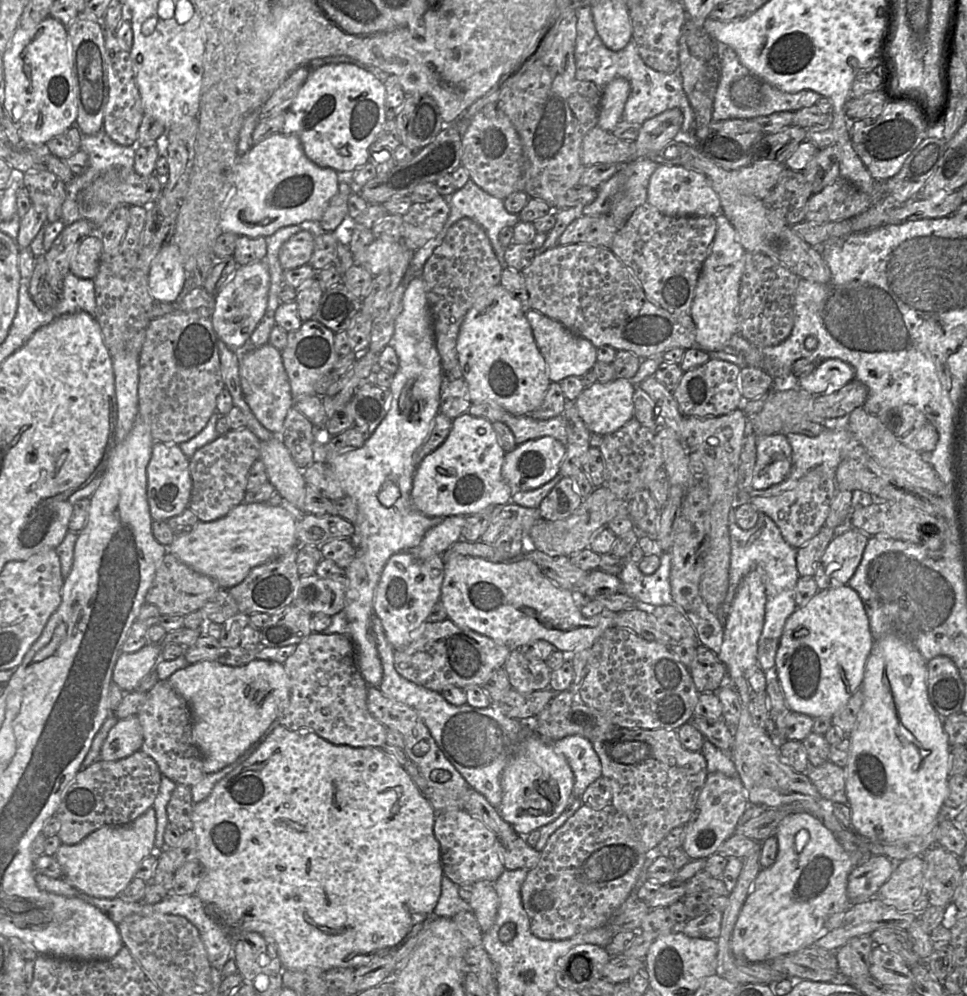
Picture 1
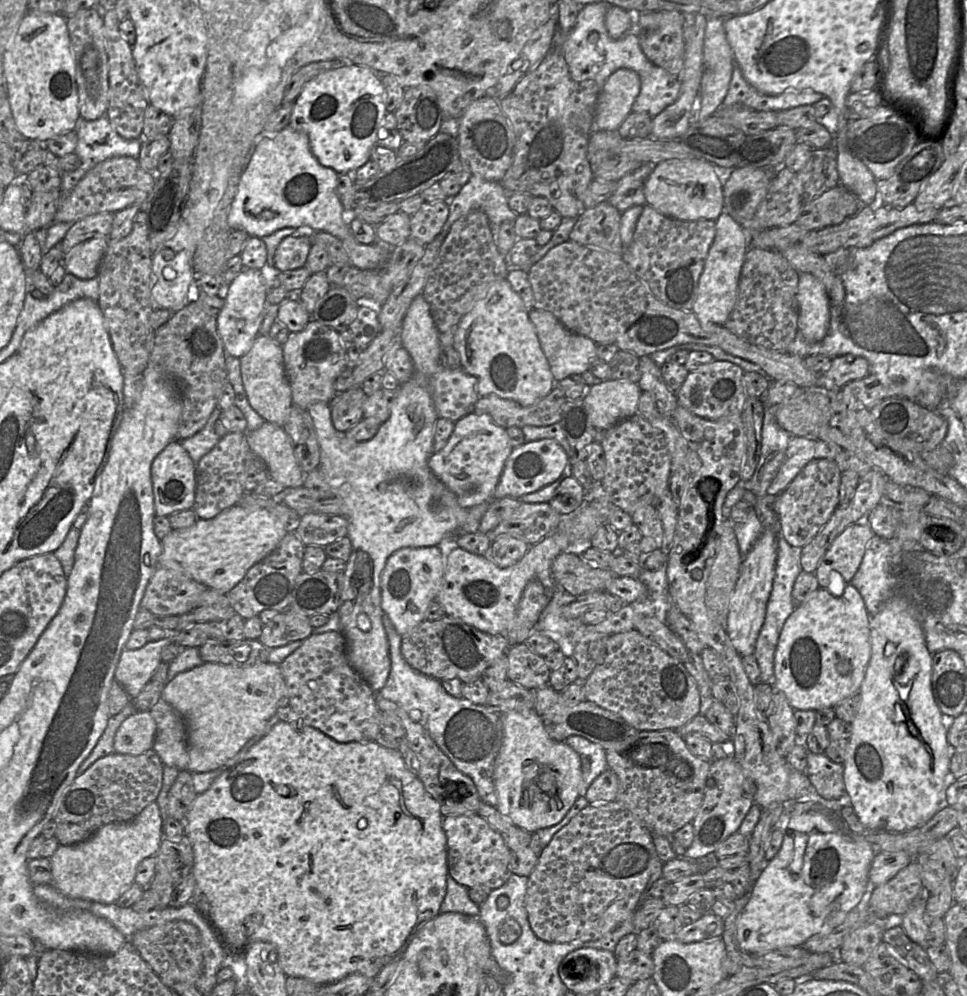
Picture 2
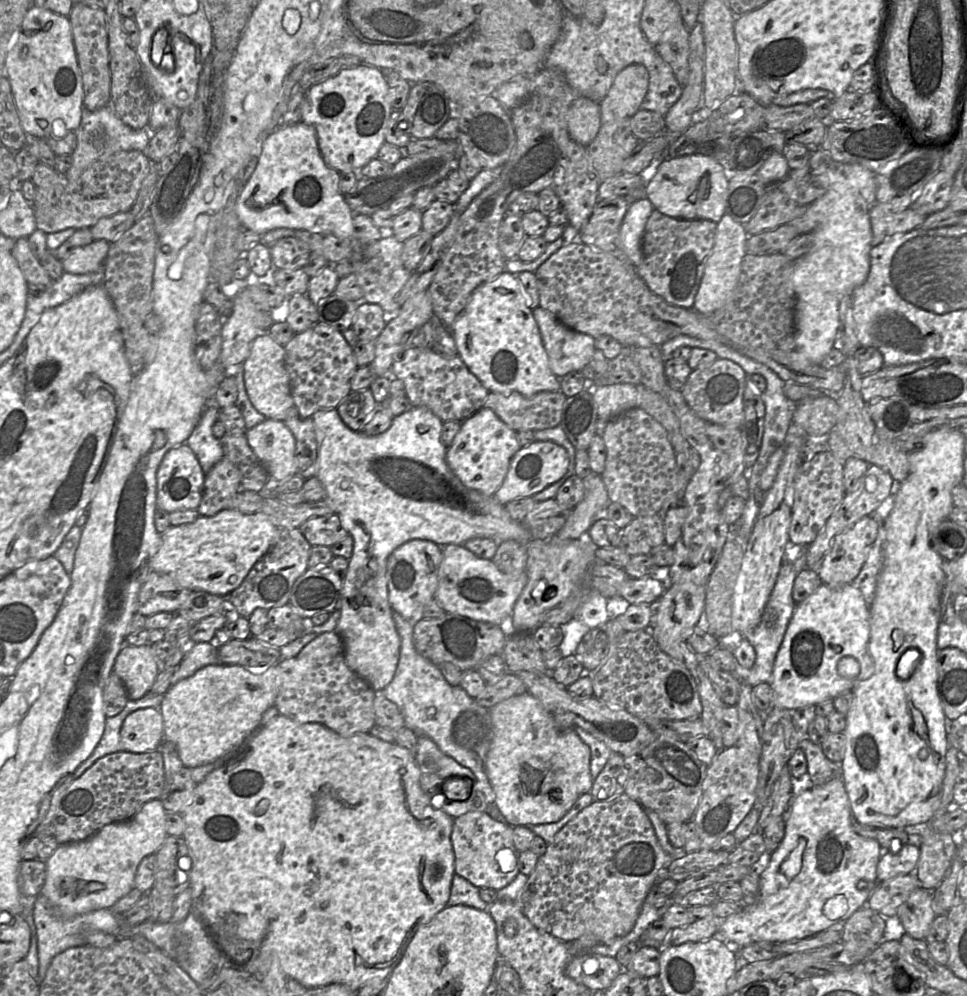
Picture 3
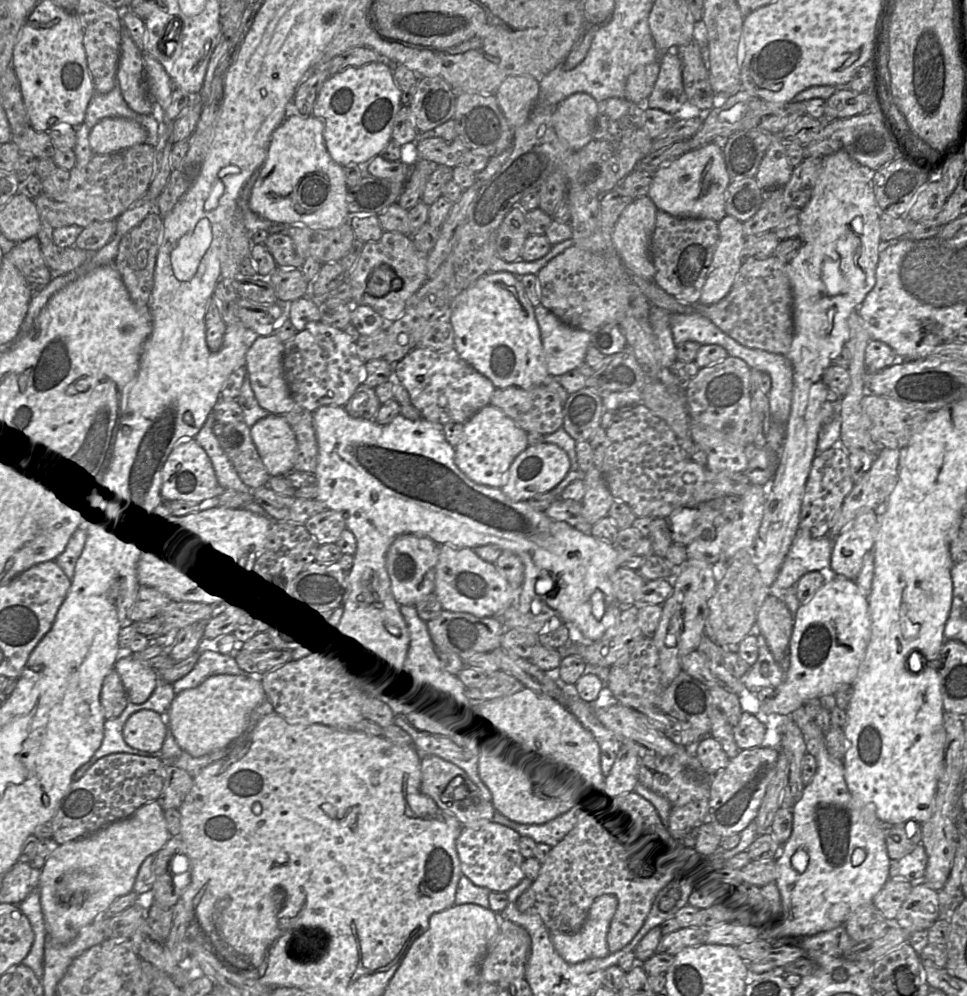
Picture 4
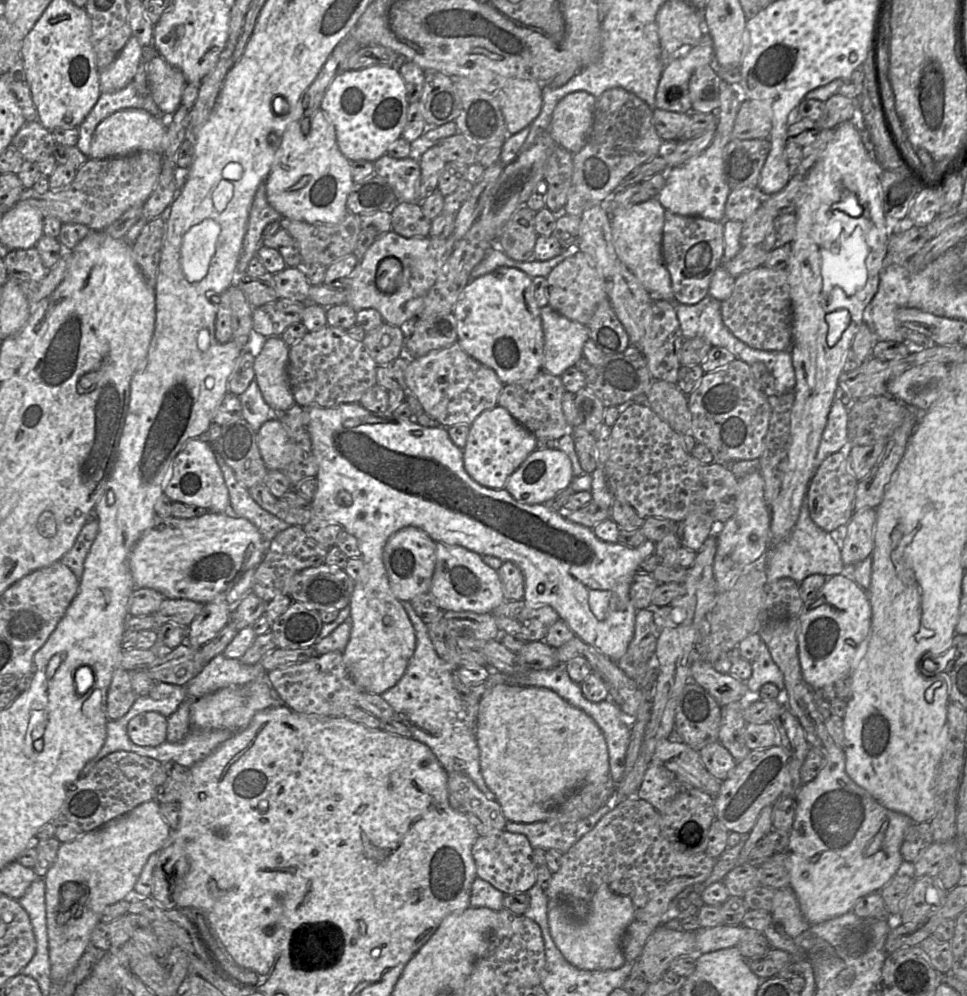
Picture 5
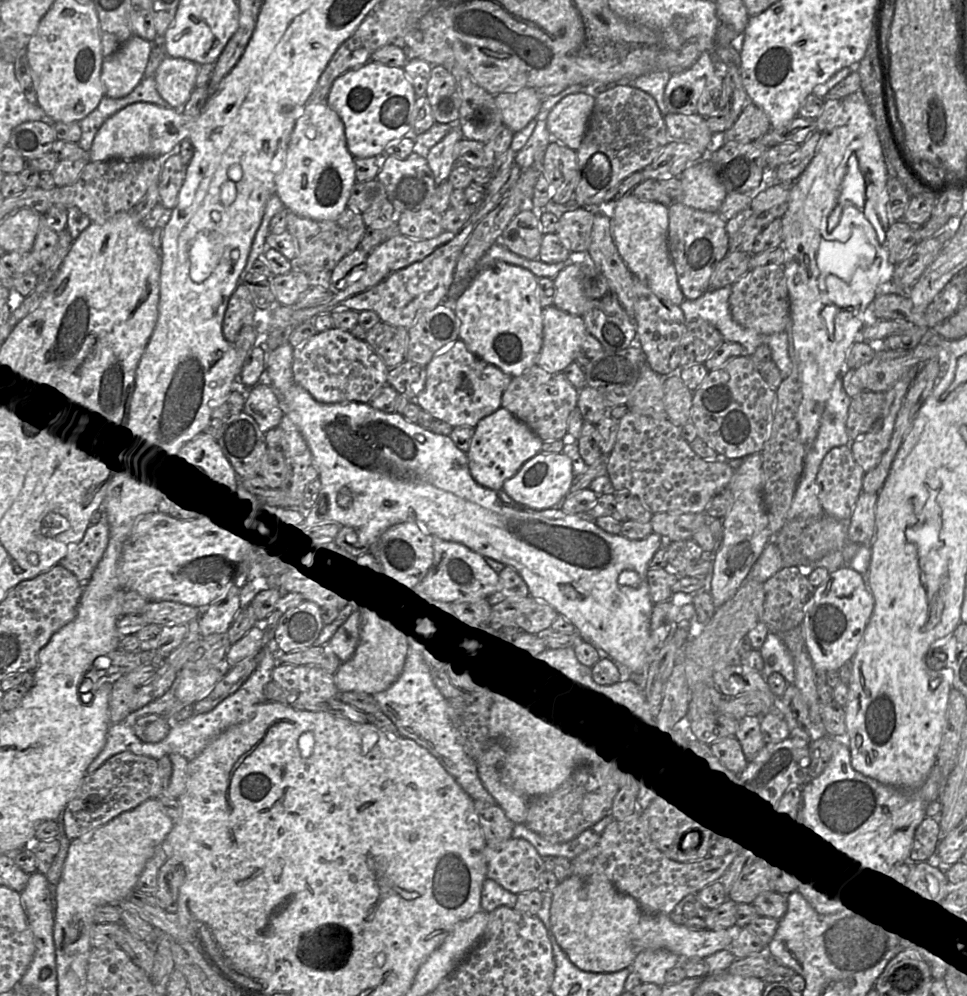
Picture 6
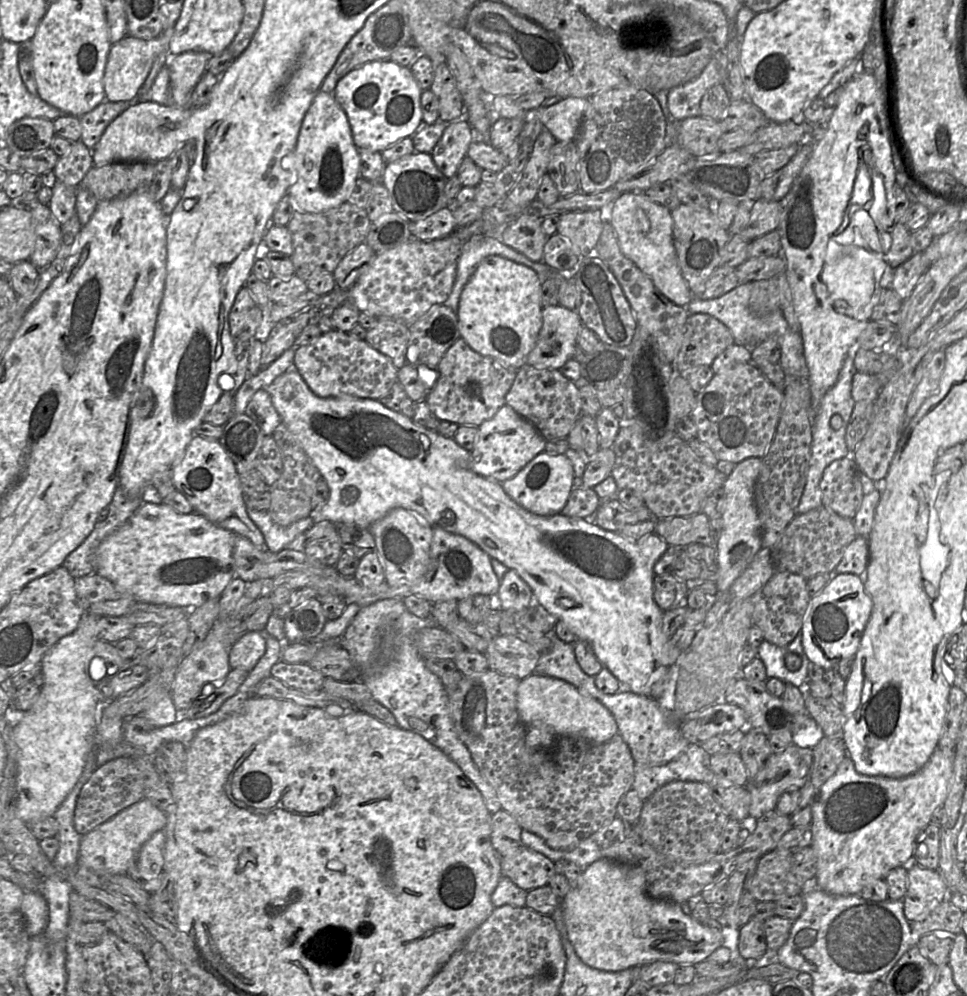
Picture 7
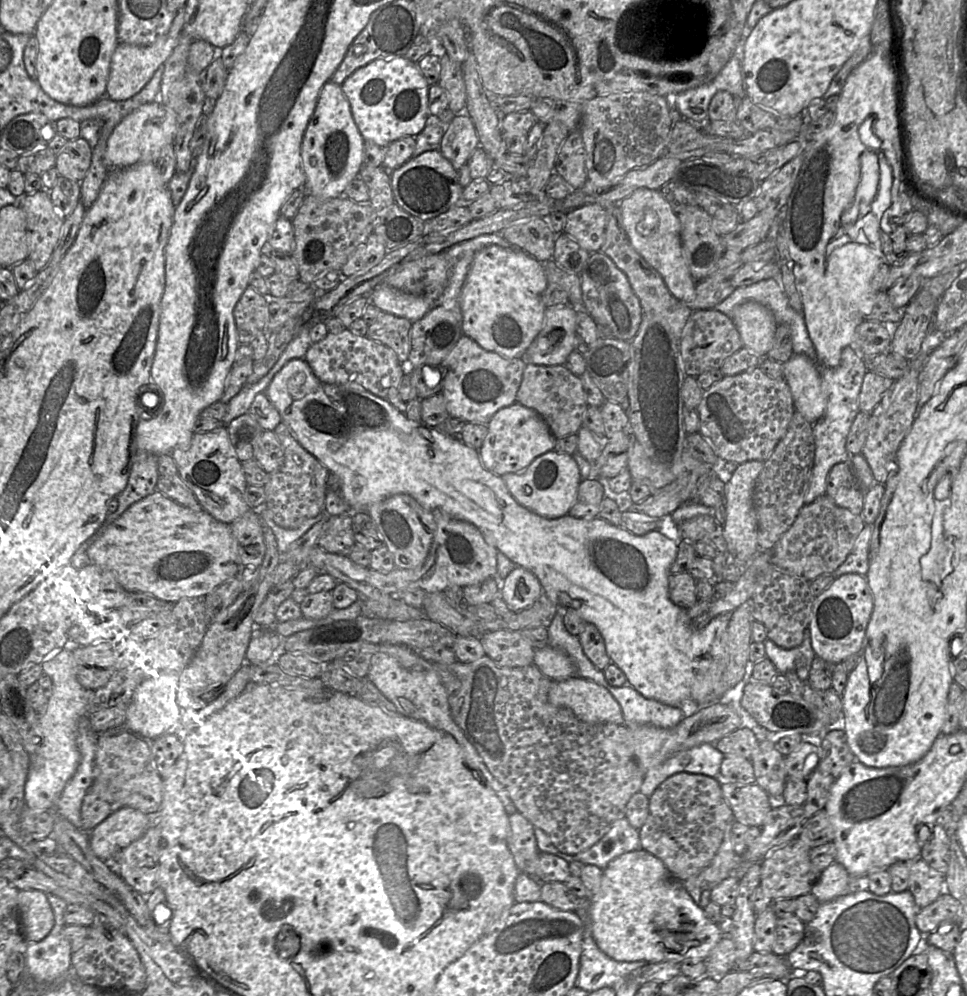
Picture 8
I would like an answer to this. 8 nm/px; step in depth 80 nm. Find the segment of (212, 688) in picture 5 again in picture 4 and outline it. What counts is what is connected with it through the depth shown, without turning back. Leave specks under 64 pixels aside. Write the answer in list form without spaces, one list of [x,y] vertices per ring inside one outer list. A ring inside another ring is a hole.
[[[203,648],[194,668],[184,677],[172,683],[179,692],[197,687],[213,675],[247,675],[237,664],[234,655],[225,655],[209,648]]]

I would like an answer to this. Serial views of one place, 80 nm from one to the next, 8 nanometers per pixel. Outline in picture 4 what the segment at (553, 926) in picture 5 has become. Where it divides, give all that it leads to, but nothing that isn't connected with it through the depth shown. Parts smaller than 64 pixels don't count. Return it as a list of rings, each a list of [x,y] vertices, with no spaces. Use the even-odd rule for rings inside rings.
[[[601,895],[595,899],[579,931],[573,934],[550,933],[557,953],[570,964],[607,957],[610,954],[607,933],[617,904],[614,895]]]

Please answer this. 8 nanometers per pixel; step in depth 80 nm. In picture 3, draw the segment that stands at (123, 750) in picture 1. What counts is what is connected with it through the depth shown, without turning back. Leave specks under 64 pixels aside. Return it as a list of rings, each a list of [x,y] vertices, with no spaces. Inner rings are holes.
[[[146,707],[130,713],[123,721],[120,738],[126,752],[159,750],[164,741],[164,722],[160,709]]]

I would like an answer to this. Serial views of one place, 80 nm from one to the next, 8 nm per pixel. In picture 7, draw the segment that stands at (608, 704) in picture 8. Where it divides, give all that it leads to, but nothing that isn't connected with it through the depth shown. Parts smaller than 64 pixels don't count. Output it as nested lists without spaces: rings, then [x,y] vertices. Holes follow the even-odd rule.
[[[531,674],[521,679],[516,702],[525,730],[528,725],[544,727],[551,731],[555,738],[579,739],[590,745],[603,744],[618,733],[616,721],[604,705],[558,678]]]

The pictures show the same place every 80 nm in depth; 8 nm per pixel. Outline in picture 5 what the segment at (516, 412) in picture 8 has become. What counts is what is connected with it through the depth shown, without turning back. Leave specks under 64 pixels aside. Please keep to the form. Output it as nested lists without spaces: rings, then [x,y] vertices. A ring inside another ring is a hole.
[[[496,406],[484,410],[469,426],[463,450],[463,464],[468,475],[478,484],[504,488],[509,476],[536,450],[537,437],[516,421],[507,409]]]

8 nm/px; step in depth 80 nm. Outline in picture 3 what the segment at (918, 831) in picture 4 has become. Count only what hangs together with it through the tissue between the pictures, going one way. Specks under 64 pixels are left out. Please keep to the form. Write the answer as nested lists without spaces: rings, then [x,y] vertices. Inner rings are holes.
[[[855,818],[853,827],[857,834],[878,841],[883,852],[898,853],[907,844],[921,846],[923,838],[920,835],[910,835],[905,828],[889,828],[884,826],[863,825]]]

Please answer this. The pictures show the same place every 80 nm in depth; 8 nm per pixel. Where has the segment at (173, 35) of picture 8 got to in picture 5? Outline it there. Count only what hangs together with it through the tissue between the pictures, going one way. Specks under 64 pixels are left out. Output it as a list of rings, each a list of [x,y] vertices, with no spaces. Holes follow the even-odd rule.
[[[131,36],[115,60],[100,71],[101,93],[112,93],[129,85],[144,56],[144,48]]]

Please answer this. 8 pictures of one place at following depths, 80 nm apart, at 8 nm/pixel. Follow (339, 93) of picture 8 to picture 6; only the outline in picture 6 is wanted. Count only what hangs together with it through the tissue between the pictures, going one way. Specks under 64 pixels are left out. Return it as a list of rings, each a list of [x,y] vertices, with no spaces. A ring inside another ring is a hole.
[[[326,102],[306,104],[291,133],[284,167],[275,178],[275,192],[287,210],[301,217],[318,221],[336,219],[348,208],[347,201],[357,182],[354,159],[347,148],[344,126],[338,114]]]

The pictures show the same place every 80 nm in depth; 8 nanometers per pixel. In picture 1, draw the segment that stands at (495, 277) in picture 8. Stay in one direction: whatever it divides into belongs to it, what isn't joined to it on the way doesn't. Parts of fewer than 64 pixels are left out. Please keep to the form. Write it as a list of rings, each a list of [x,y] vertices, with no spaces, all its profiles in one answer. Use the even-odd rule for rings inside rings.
[[[500,284],[481,296],[460,326],[457,359],[467,382],[471,403],[496,404],[515,416],[538,408],[551,380],[520,302]]]

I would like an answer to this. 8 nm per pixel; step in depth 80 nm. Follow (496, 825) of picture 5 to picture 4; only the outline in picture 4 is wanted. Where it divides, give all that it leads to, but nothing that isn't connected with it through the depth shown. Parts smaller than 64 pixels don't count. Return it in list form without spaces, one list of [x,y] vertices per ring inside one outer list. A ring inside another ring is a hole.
[[[436,755],[420,756],[422,791],[439,808],[451,813],[467,827],[479,827],[488,821],[493,821],[496,810],[492,802],[484,799],[478,786],[462,768]]]

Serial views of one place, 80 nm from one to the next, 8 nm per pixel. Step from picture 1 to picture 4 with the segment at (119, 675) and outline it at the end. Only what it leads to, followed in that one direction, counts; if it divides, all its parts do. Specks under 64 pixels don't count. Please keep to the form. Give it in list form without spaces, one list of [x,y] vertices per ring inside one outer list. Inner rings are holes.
[[[127,651],[120,655],[114,668],[122,679],[128,700],[133,703],[147,701],[158,685],[157,672]]]

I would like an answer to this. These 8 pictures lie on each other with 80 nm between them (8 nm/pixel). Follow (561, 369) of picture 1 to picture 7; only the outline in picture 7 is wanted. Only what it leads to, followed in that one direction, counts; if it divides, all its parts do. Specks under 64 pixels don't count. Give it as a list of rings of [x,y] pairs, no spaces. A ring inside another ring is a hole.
[[[560,305],[542,309],[542,326],[526,363],[539,369],[560,369],[572,358],[582,322],[575,310]]]

